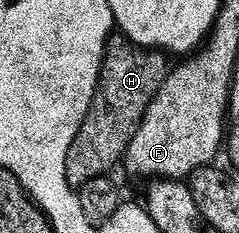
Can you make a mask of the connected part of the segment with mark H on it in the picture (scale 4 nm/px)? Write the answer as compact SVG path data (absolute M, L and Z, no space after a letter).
M122 36L112 37L108 42L95 105L87 113L77 140L73 140L69 148L67 179L72 186L82 188L91 180L110 175L111 169L124 161L133 136L141 128L143 117L165 84L169 73L167 61L166 53L144 50Z

